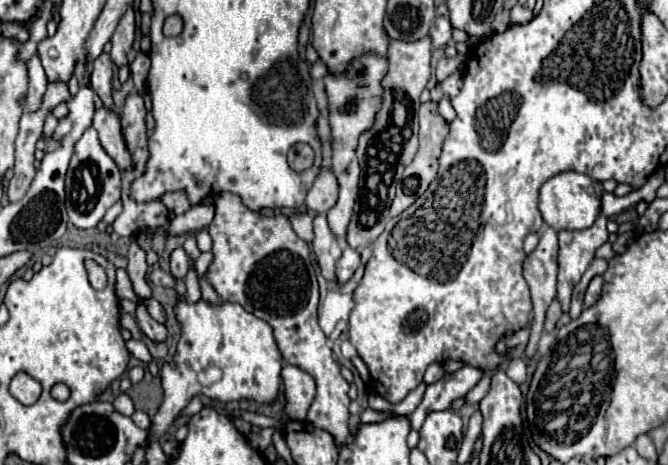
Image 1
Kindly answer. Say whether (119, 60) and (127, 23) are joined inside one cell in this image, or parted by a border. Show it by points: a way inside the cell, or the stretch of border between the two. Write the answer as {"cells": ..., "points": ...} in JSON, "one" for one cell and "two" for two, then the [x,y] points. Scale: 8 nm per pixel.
{"cells":"one","points":[[121,42]]}

